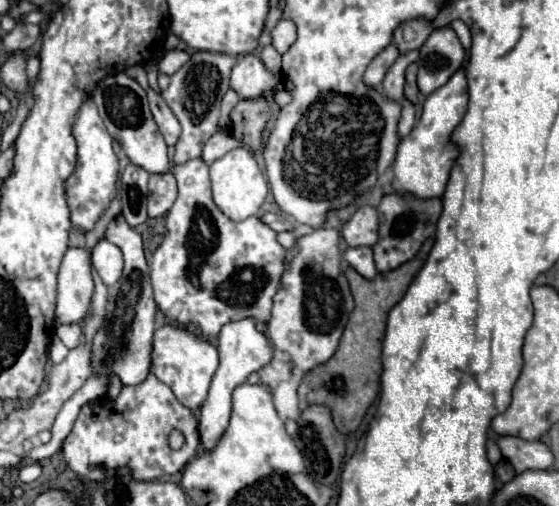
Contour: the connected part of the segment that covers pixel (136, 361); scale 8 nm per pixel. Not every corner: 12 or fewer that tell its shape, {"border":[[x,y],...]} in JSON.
{"border":[[123,218],[105,240],[125,270],[93,338],[97,376],[141,384],[151,370],[157,304],[143,242]]}

